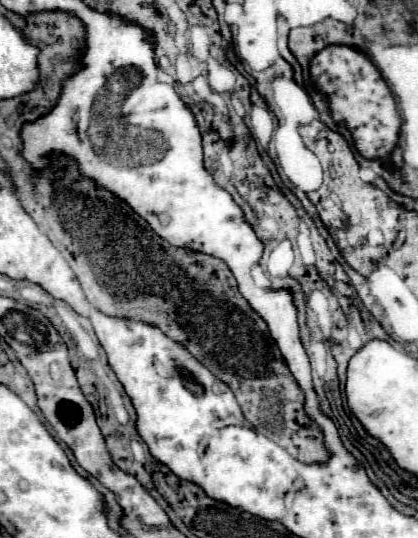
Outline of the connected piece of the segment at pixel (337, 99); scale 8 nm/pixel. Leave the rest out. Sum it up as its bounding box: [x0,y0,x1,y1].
[308,45,402,171]

